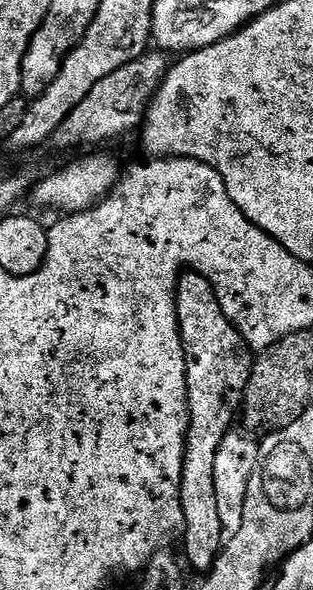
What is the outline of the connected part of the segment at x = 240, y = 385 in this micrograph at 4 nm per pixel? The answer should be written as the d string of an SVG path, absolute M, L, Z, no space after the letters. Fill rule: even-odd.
M184 270L179 277L179 288L175 291L175 308L179 314L179 332L183 338L183 351L187 354L187 395L188 395L188 433L187 448L183 461L183 476L180 485L180 501L184 509L185 534L183 547L187 550L187 559L200 573L211 570L215 559L223 549L222 519L218 513L217 493L214 487L214 462L217 461L223 438L232 430L231 422L236 422L243 406L243 394L249 385L253 352L247 346L241 333L225 317L217 301L213 285L202 271Z

